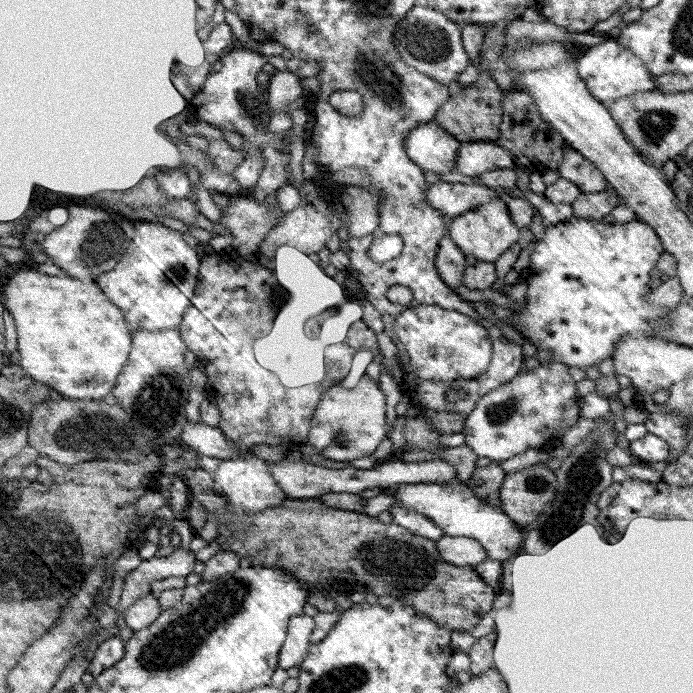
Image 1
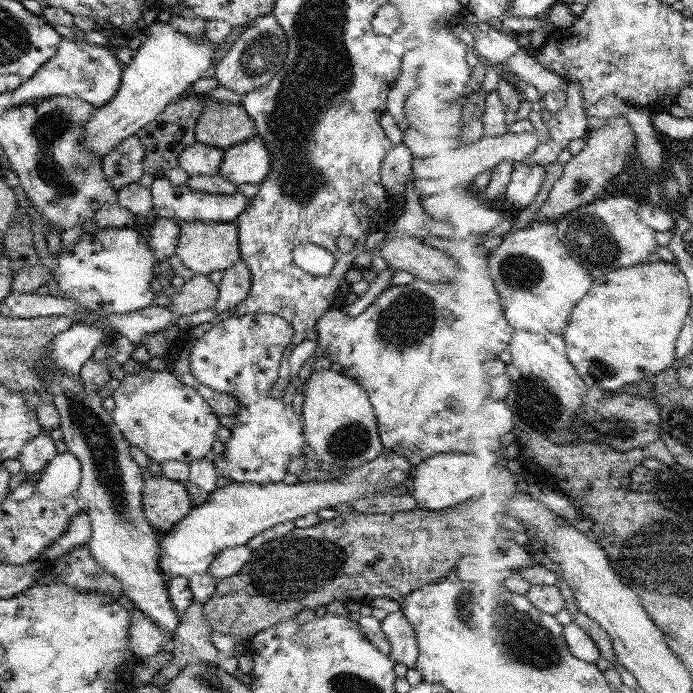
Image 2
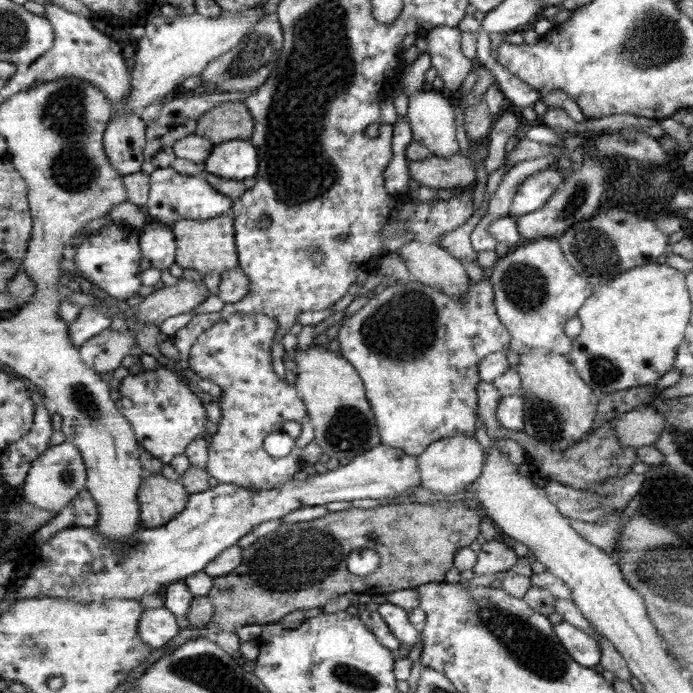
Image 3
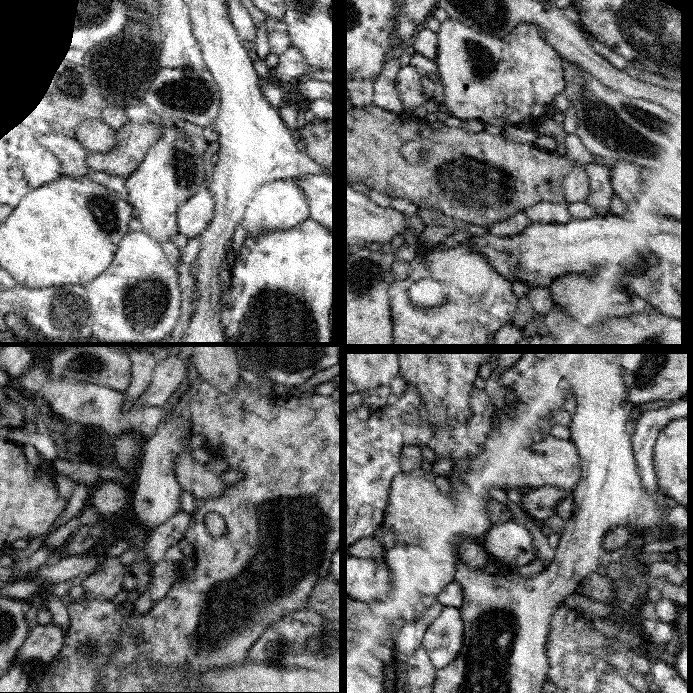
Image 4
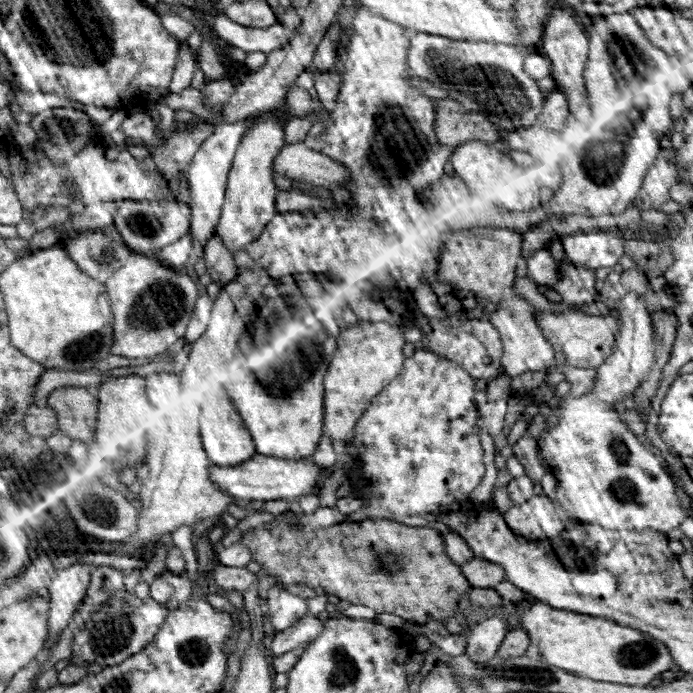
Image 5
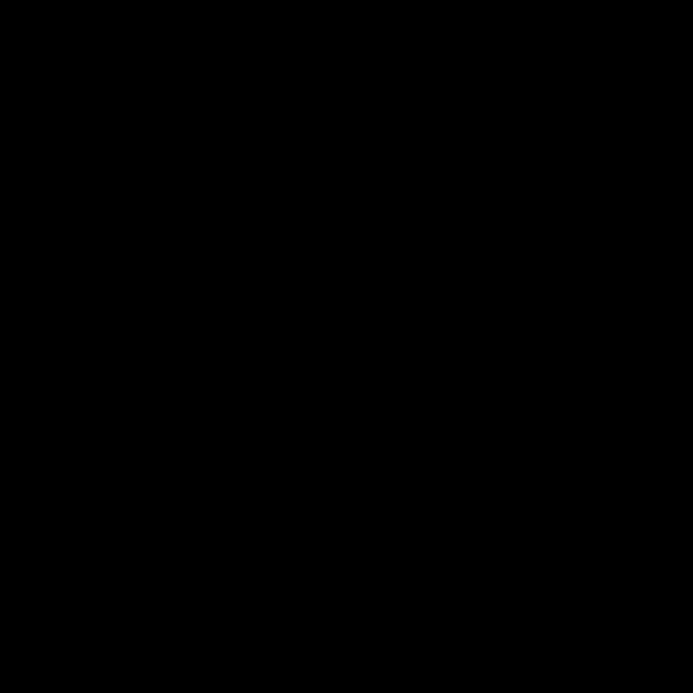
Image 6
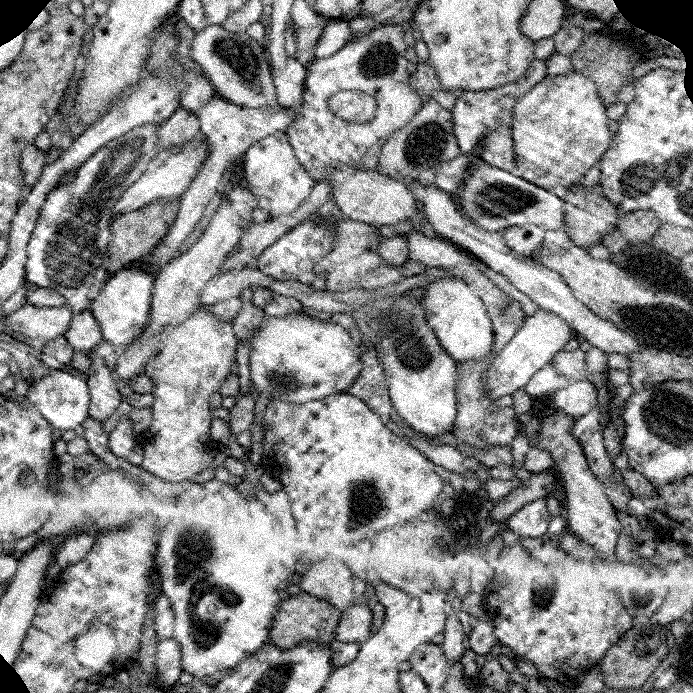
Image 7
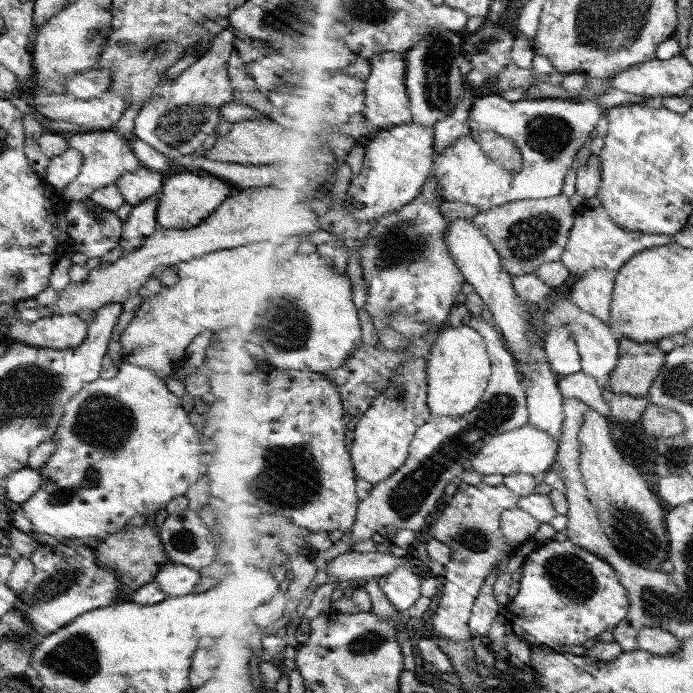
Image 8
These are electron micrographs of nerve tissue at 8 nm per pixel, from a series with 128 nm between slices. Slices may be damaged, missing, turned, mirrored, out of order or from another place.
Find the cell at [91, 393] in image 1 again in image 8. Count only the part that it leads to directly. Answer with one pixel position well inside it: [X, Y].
[663, 291]

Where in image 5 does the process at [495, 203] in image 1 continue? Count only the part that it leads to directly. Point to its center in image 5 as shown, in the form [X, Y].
[484, 261]

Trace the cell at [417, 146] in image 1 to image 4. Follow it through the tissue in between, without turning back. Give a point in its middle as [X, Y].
[365, 579]

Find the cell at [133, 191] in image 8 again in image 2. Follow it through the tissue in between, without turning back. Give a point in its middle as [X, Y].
[176, 204]

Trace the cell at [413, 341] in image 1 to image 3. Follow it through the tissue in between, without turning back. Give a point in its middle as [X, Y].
[237, 354]

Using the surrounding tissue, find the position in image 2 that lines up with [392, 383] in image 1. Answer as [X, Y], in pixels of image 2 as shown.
[301, 390]

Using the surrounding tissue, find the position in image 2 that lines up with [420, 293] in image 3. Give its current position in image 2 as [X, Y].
[421, 300]

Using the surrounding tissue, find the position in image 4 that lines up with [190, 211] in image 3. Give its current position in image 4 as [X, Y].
[416, 554]

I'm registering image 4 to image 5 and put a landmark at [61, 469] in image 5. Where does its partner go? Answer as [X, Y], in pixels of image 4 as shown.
[127, 102]

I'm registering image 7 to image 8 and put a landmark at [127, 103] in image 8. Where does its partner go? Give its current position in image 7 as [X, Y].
[13, 274]

